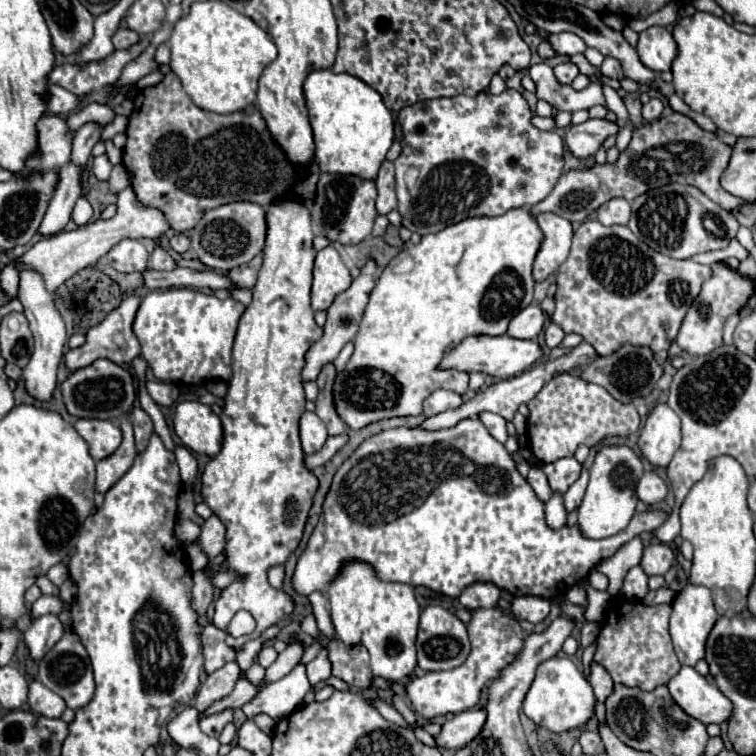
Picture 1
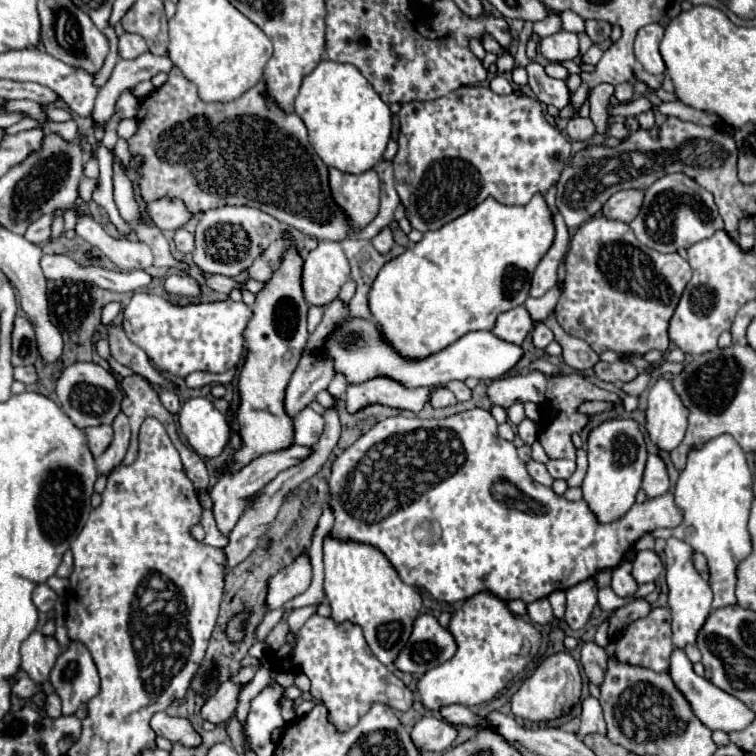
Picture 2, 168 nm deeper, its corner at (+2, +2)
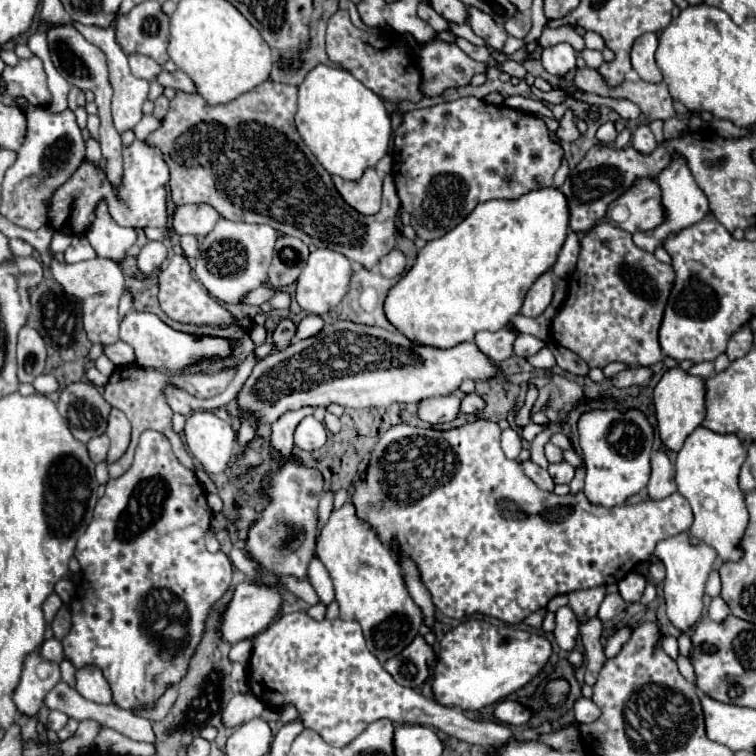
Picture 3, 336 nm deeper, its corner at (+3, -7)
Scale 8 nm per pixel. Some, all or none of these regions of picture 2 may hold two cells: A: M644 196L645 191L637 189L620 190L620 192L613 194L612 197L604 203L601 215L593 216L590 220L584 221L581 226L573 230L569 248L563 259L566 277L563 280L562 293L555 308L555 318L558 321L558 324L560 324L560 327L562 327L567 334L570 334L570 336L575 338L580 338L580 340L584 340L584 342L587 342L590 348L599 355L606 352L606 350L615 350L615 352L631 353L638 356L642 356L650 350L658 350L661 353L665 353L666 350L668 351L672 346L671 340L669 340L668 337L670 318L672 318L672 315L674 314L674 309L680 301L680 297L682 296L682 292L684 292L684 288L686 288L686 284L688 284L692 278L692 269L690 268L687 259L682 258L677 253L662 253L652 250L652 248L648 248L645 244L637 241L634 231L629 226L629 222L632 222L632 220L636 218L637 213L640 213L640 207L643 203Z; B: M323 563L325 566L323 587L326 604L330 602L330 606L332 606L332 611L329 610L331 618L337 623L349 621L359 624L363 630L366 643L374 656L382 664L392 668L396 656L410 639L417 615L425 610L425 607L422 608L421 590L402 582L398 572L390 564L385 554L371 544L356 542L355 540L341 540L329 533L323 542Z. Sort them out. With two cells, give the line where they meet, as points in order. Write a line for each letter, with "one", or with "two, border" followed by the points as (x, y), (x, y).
A: two, border (601, 215), (603, 214), (610, 219), (618, 219), (628, 224)
B: one

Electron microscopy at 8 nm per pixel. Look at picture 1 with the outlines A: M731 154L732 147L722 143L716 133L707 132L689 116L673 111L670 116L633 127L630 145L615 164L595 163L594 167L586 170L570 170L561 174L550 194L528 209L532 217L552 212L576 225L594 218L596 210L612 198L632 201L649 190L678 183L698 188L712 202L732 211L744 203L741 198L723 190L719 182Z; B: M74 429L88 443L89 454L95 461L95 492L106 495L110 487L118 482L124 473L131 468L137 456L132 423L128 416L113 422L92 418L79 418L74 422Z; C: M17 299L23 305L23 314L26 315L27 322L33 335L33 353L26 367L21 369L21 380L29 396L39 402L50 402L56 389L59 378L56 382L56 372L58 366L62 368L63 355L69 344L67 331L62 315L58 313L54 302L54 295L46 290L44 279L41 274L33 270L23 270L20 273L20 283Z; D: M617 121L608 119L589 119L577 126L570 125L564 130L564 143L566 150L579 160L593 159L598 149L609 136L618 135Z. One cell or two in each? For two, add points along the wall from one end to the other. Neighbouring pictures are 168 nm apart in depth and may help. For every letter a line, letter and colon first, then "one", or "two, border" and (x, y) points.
A: one
B: two, border (118, 422), (117, 424), (122, 434), (119, 446), (110, 455), (95, 462)
C: one
D: one

